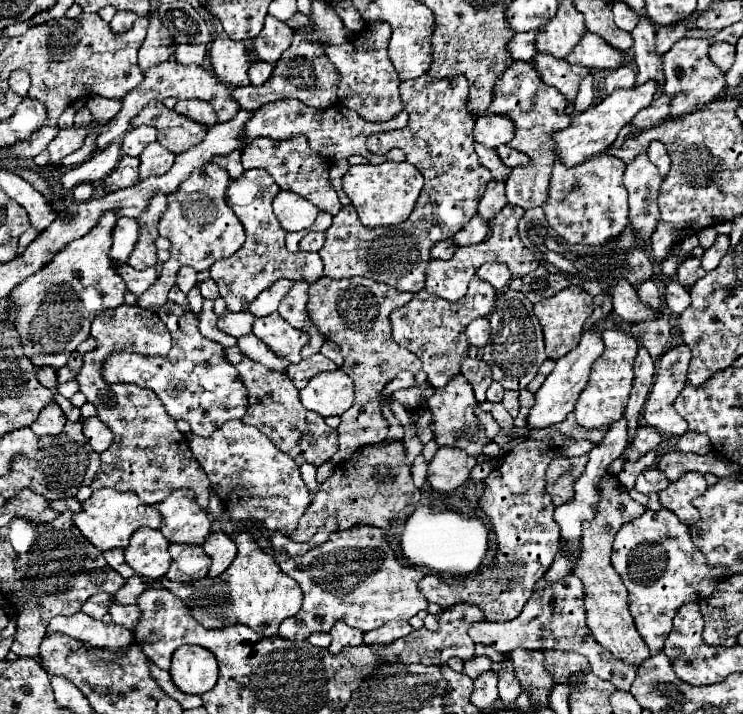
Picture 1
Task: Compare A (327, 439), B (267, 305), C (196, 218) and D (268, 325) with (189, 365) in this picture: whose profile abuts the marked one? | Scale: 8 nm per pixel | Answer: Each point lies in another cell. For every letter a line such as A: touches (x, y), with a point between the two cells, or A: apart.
A: touches (241, 378)
B: apart
C: touches (161, 305)
D: apart

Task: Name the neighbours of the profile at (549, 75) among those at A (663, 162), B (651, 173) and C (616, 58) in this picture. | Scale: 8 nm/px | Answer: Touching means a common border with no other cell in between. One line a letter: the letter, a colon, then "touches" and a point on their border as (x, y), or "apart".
A: apart
B: apart
C: touches (576, 64)

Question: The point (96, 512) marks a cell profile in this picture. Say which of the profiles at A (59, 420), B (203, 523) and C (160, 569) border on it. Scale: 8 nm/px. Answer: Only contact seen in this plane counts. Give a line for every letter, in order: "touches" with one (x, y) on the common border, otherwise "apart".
A: apart
B: touches (160, 515)
C: touches (136, 530)

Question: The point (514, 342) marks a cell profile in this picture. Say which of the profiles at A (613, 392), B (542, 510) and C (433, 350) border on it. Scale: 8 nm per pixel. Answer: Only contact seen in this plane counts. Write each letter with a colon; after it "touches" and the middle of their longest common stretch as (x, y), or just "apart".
A: apart
B: apart
C: touches (494, 304)

